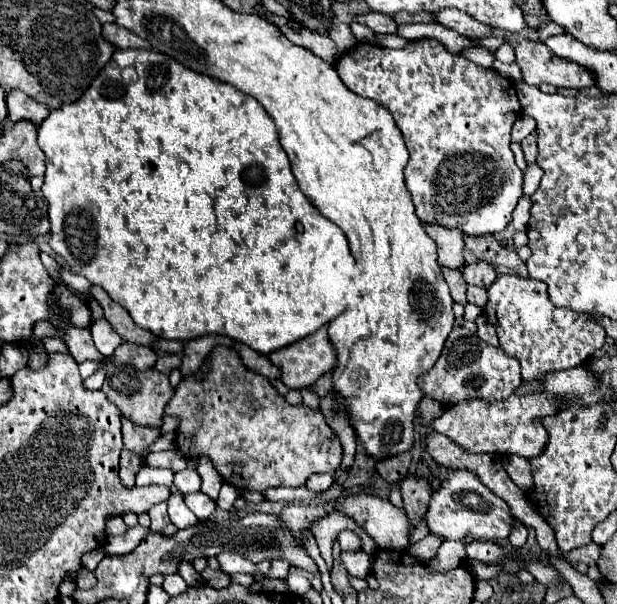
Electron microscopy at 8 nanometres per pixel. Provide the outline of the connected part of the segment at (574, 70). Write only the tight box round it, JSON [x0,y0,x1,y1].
[507,34,593,88]

